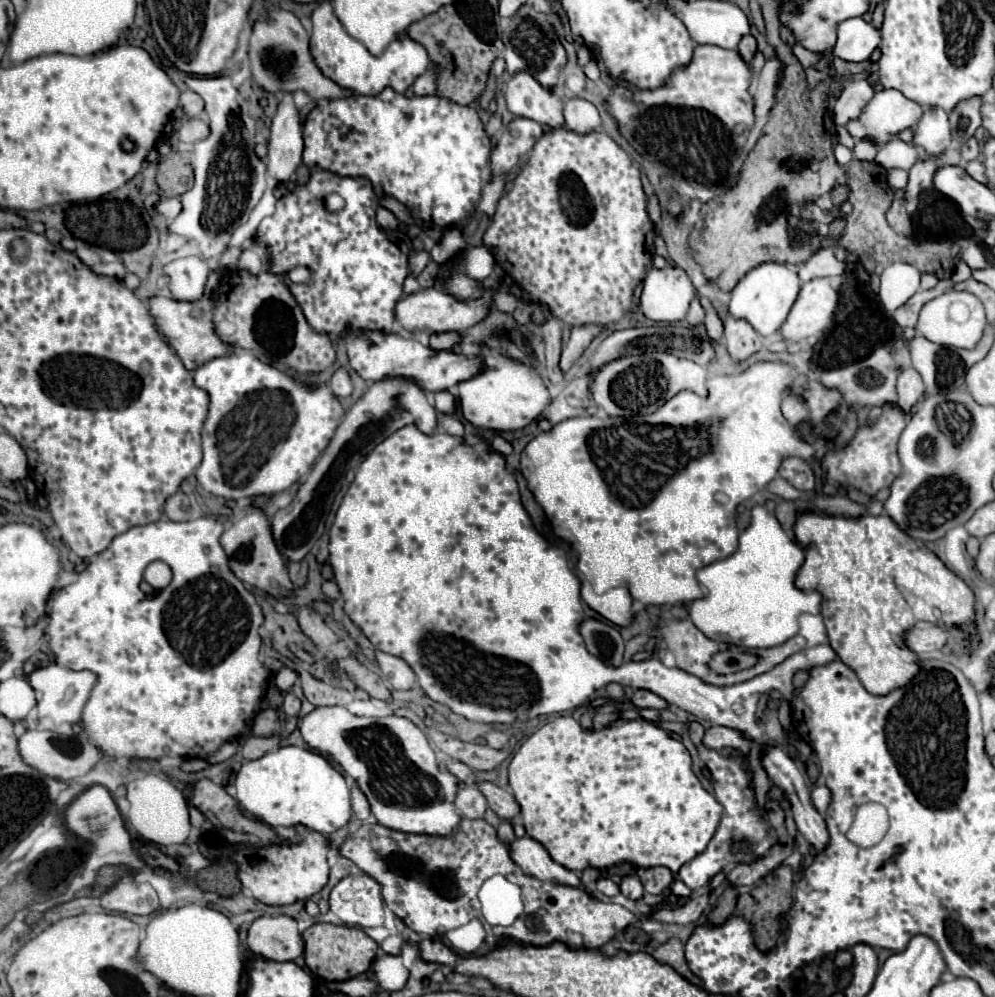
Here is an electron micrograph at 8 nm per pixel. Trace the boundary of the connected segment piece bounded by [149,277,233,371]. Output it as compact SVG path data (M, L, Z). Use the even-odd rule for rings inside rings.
M209 277L209 283L205 287L205 293L199 301L177 301L171 297L151 297L149 299L149 313L155 319L155 325L159 329L159 333L167 339L167 343L175 349L175 353L179 355L179 359L183 361L183 365L189 371L195 371L199 365L215 359L215 357L223 357L227 353L231 353L233 345L227 345L223 341L219 341L215 327L213 327L213 299L211 293L217 285L219 277ZM191 307L199 307L203 311L203 319L193 319L189 315Z

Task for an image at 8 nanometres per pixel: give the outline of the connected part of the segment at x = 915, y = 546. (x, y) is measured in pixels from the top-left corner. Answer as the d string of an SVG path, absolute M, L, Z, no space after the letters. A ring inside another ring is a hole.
M805 513L797 517L795 537L805 549L805 563L795 577L795 585L803 591L815 589L823 595L821 615L825 619L829 645L835 649L837 657L857 673L859 681L871 695L887 695L895 689L901 689L915 677L915 673L919 673L919 655L909 649L905 641L907 631L917 621L957 629L965 641L967 653L977 649L979 637L975 633L973 591L961 577L949 571L935 553L907 537L907 533L903 533L903 529L899 529L891 517L863 515L859 519L845 519Z

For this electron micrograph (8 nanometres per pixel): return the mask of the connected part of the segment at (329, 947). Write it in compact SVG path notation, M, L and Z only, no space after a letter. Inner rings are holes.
M315 923L303 931L305 941L305 965L319 977L327 981L347 981L351 977L363 975L371 969L377 959L379 945L363 931L333 923Z

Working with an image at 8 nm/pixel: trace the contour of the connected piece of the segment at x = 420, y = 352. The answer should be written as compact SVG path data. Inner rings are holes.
M361 331L349 333L345 339L347 355L351 357L351 367L365 381L379 381L383 377L413 377L425 391L443 391L455 389L459 381L469 381L483 369L483 355L463 355L453 351L433 351L431 347L421 345L415 339L401 339L395 333L379 333L379 331Z

